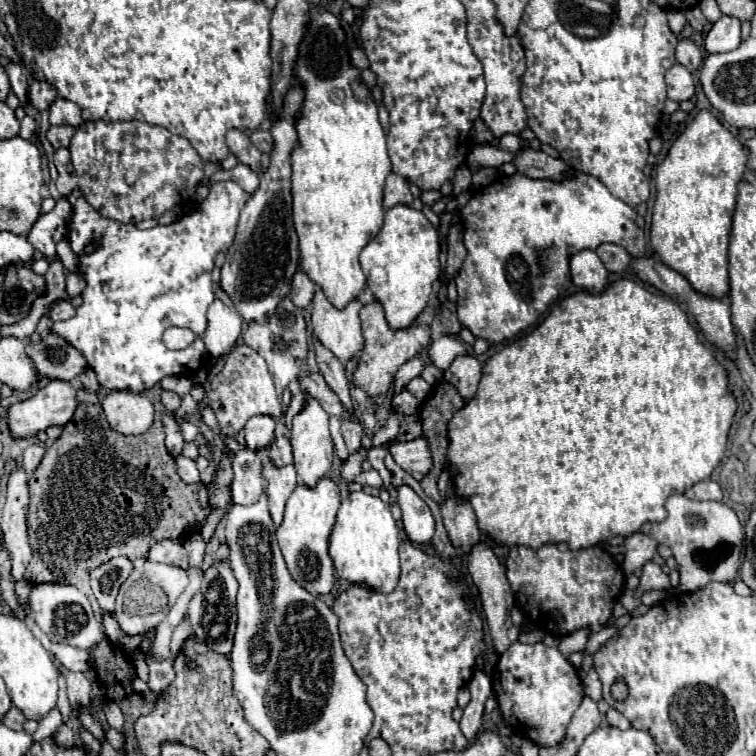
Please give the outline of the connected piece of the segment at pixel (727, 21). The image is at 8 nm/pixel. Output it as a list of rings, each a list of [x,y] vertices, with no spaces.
[[[722,16],[708,32],[704,46],[708,52],[730,52],[740,46],[740,26],[742,22],[734,16]]]

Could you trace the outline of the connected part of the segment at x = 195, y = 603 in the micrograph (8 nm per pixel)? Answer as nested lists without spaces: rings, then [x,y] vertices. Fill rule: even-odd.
[[[218,562],[204,572],[202,588],[190,602],[190,624],[198,640],[204,640],[210,648],[220,654],[228,654],[232,650],[234,630],[236,630],[236,588],[238,582],[230,570],[228,562]]]

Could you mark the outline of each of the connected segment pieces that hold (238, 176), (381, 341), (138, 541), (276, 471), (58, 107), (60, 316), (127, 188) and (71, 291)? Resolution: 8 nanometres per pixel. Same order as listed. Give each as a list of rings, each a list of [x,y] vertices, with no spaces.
[[[238,164],[238,166],[232,168],[232,170],[218,170],[218,172],[210,178],[210,182],[214,184],[214,182],[218,182],[218,180],[234,180],[234,182],[238,182],[246,192],[254,192],[254,190],[258,188],[258,172],[252,170],[252,168],[248,168],[246,164]]]
[[[438,288],[432,292],[432,298],[426,306],[426,310],[418,316],[418,320],[404,330],[390,330],[384,318],[384,312],[380,308],[378,302],[366,304],[360,310],[360,324],[362,324],[362,336],[364,336],[364,348],[362,354],[358,358],[356,370],[354,370],[354,384],[358,384],[358,388],[362,388],[368,396],[378,396],[378,394],[386,394],[388,388],[392,386],[394,374],[396,370],[408,362],[410,358],[414,358],[416,354],[420,354],[424,348],[428,348],[430,344],[430,324],[438,312]]]
[[[80,388],[76,392],[78,406],[72,420],[64,426],[62,436],[46,450],[42,462],[28,480],[28,538],[32,544],[32,560],[24,572],[30,584],[38,582],[66,582],[90,596],[88,572],[114,556],[128,556],[130,560],[146,558],[148,550],[164,540],[178,540],[198,524],[206,522],[210,508],[200,508],[198,486],[184,484],[176,472],[176,462],[164,446],[164,424],[154,420],[152,428],[140,436],[122,436],[114,432],[104,416],[104,410],[94,392]]]
[[[264,458],[262,460],[262,478],[266,480],[270,516],[272,516],[274,524],[278,526],[282,522],[282,516],[284,516],[286,500],[290,498],[292,490],[298,484],[298,476],[296,476],[294,464],[276,466],[276,464],[272,464],[272,460]]]
[[[56,98],[50,106],[50,124],[56,124],[56,126],[80,126],[84,120],[82,120],[82,112],[80,112],[80,106],[78,104],[72,104],[70,100],[64,100],[64,98]]]
[[[60,300],[60,302],[56,302],[56,304],[52,306],[52,310],[50,310],[50,318],[52,318],[54,322],[68,320],[68,318],[72,318],[74,314],[76,314],[76,308],[74,308],[68,300]]]
[[[84,122],[72,136],[70,156],[74,172],[78,176],[78,188],[88,204],[102,216],[114,218],[124,224],[138,224],[148,218],[160,218],[164,212],[190,200],[204,178],[204,162],[186,138],[172,134],[166,128],[150,126],[146,122]]]
[[[80,272],[68,274],[68,278],[66,278],[66,292],[68,292],[70,298],[82,294],[84,288],[86,288],[86,280],[84,280],[84,276]]]

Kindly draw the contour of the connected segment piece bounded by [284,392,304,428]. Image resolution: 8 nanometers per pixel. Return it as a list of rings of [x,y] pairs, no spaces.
[[[300,392],[300,394],[296,394],[294,398],[292,398],[292,402],[290,402],[290,406],[288,406],[288,410],[286,410],[286,414],[284,414],[284,422],[286,422],[286,428],[290,428],[292,426],[292,418],[302,410],[302,406],[304,406],[304,394]]]

